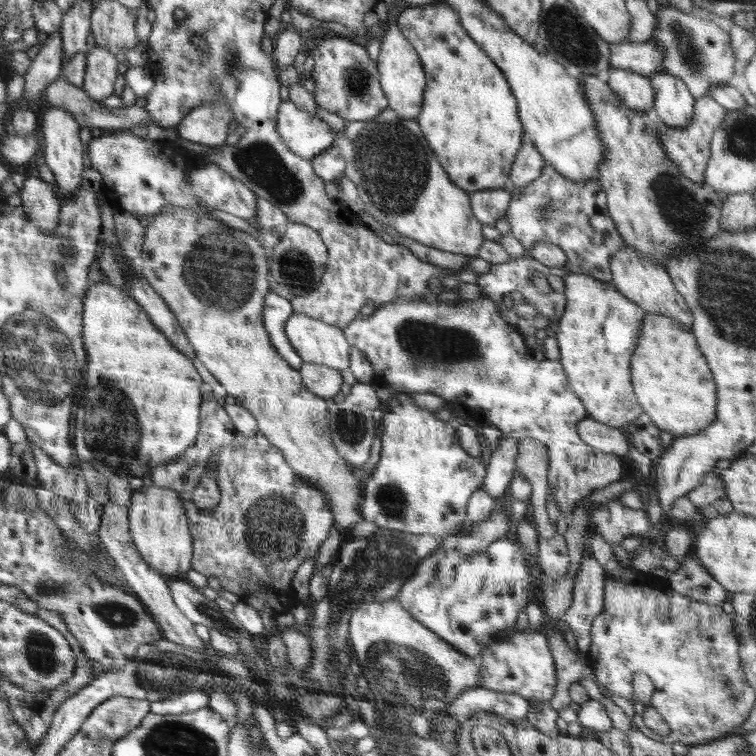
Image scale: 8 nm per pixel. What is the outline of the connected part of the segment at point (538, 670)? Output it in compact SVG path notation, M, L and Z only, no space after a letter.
M512 631L482 649L482 654L474 658L480 666L478 687L498 692L516 692L522 698L536 698L548 702L556 693L556 668L549 649L546 634L542 632Z

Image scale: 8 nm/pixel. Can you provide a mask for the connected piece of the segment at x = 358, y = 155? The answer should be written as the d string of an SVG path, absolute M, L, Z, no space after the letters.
M390 107L385 108L378 116L375 116L370 120L362 121L346 121L346 129L340 133L336 131L336 137L332 141L332 147L338 148L342 158L346 162L345 171L343 176L346 176L352 180L352 182L357 186L357 191L359 197L364 203L364 208L373 217L381 223L384 227L392 227L398 231L401 235L407 236L412 240L416 240L422 244L425 244L429 247L434 247L446 252L453 252L454 254L464 255L464 256L477 256L482 242L485 238L482 235L482 224L480 221L476 220L474 217L473 210L471 209L471 200L469 193L461 188L458 188L451 180L448 178L446 171L442 168L442 165L439 163L437 156L434 154L434 151L430 148L429 142L426 140L424 133L422 133L420 125L415 119L403 119L401 116L398 116L394 110Z

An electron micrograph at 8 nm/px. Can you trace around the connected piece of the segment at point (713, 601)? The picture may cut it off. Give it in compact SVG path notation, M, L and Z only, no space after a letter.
M691 553L674 568L666 583L673 592L704 602L712 608L722 607L726 600L727 590L705 571Z

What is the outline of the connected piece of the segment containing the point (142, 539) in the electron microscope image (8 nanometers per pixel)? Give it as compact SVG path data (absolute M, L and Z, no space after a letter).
M158 485L133 491L128 506L129 531L142 559L164 578L184 578L191 569L193 540L182 499L176 491Z

